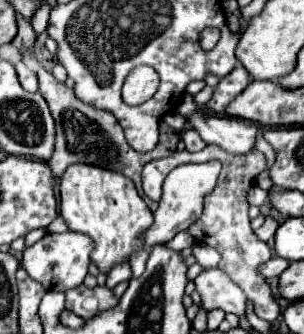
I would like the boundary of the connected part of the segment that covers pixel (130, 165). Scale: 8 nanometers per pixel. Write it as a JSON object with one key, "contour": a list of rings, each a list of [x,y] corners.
{"contour":[[[40,69],[38,81],[40,81],[40,93],[48,101],[52,117],[56,121],[56,149],[54,149],[54,155],[50,157],[48,165],[58,177],[72,163],[90,163],[90,165],[100,165],[100,167],[124,173],[126,177],[130,177],[136,183],[136,189],[142,193],[140,175],[142,175],[144,165],[152,159],[168,157],[170,153],[176,151],[176,143],[180,141],[180,133],[170,129],[164,121],[158,123],[160,125],[158,145],[150,153],[138,153],[138,151],[130,149],[130,145],[122,133],[122,127],[118,125],[118,119],[112,113],[106,113],[104,109],[94,109],[92,105],[78,101],[76,93],[72,89],[68,89],[64,83],[56,81],[52,77],[52,73],[48,73],[46,69]]]}

